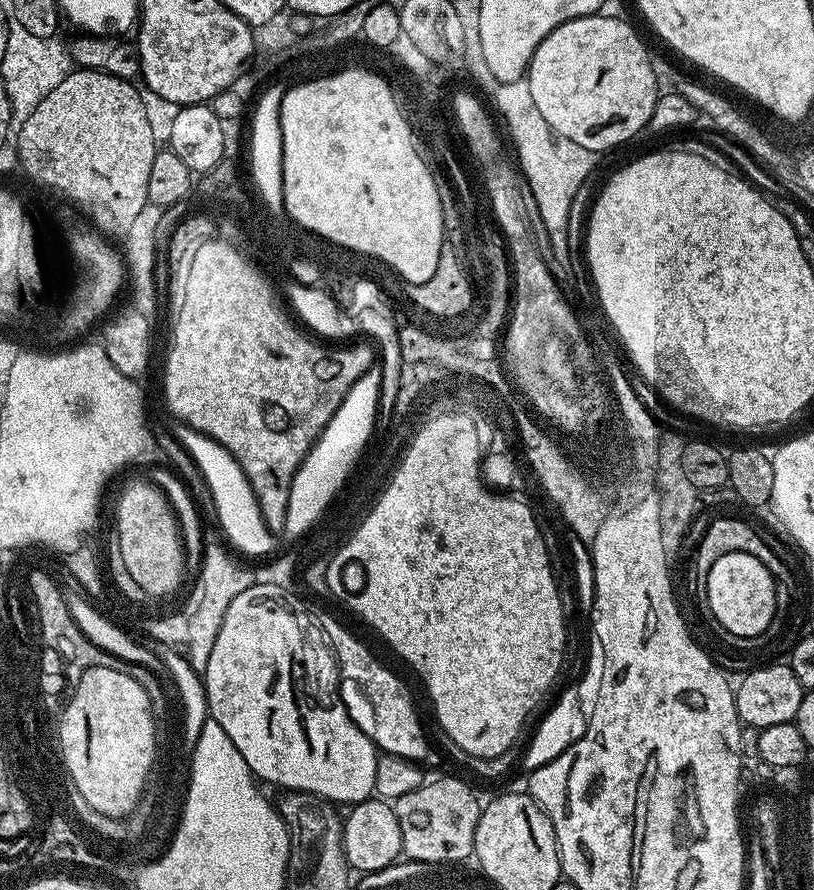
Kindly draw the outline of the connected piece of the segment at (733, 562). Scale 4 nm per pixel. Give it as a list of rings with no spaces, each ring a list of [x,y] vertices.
[[[746,553],[724,554],[710,568],[708,578],[709,608],[718,618],[718,622],[731,634],[761,635],[771,626],[775,617],[776,583],[767,567],[758,558]]]

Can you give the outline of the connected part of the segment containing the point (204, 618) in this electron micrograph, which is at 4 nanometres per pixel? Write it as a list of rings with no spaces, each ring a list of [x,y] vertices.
[[[223,543],[203,545],[202,563],[198,575],[195,577],[196,585],[192,588],[192,597],[188,600],[188,633],[190,640],[186,647],[186,657],[190,666],[199,674],[210,662],[210,650],[214,650],[214,642],[218,638],[218,630],[222,630],[222,618],[226,618],[226,610],[230,610],[230,602],[242,594],[242,590],[254,583],[254,576],[248,568],[243,568]]]

